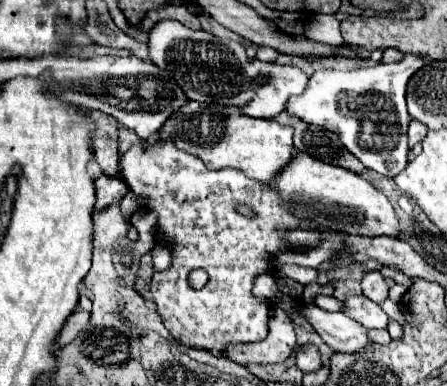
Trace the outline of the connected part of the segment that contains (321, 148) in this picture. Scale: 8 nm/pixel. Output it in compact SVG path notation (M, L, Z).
M280 114L274 118L278 124L284 124L284 126L292 126L294 128L294 144L300 152L306 152L322 162L328 162L328 164L334 164L334 166L342 166L346 170L352 170L352 172L364 172L366 168L360 164L360 160L356 160L344 146L342 142L338 140L336 134L332 132L326 132L318 126L310 126L310 124L304 124L302 120L296 120L294 116L288 116L288 114Z

